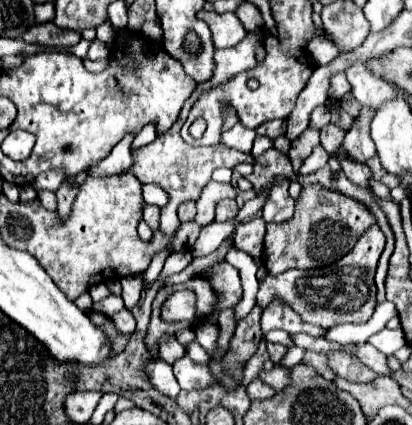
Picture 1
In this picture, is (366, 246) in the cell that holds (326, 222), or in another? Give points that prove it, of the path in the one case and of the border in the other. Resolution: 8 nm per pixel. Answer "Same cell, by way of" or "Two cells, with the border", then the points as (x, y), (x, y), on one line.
Two cells, with the border (329, 268), (340, 258), (346, 256), (354, 248), (360, 236), (363, 236), (364, 232), (369, 230), (375, 223)

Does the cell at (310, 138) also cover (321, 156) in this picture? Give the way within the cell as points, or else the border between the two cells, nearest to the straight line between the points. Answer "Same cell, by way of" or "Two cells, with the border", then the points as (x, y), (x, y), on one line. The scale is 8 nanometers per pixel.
Two cells, with the border (297, 176), (299, 174), (299, 170), (303, 162), (305, 162), (306, 159), (308, 159), (311, 156), (316, 146), (321, 145)

